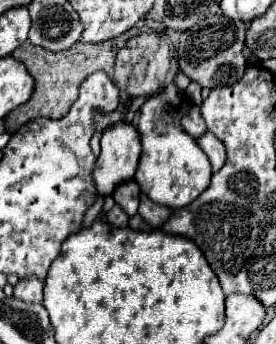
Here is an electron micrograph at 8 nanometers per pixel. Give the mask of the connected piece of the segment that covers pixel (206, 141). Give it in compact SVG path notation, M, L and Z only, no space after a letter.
M209 131L205 135L201 135L197 139L197 143L207 153L207 157L209 157L211 165L213 165L213 171L219 171L223 167L223 161L225 161L225 147L223 147L223 143Z

